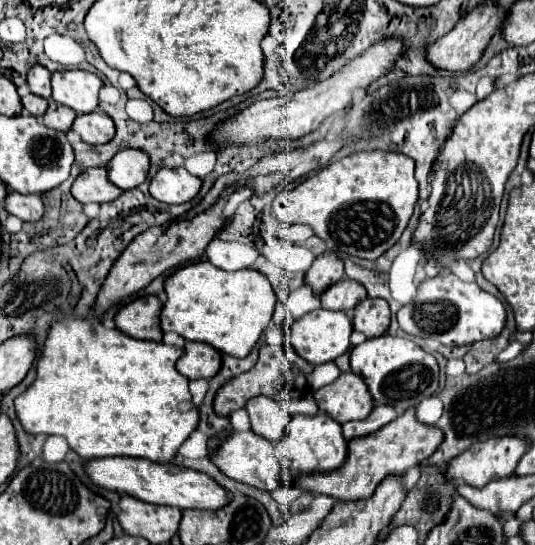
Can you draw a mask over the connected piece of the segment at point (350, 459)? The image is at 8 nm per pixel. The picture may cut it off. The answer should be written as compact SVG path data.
M407 410L405 414L397 416L391 424L383 426L379 432L373 432L371 436L359 436L359 440L349 440L351 450L347 446L347 460L343 462L343 468L337 468L335 472L313 472L311 476L299 474L295 478L295 484L303 488L305 492L325 494L335 500L363 500L369 498L379 482L389 474L401 474L411 466L419 466L423 460L427 460L437 446L443 442L443 432L439 428L421 424L413 410Z

